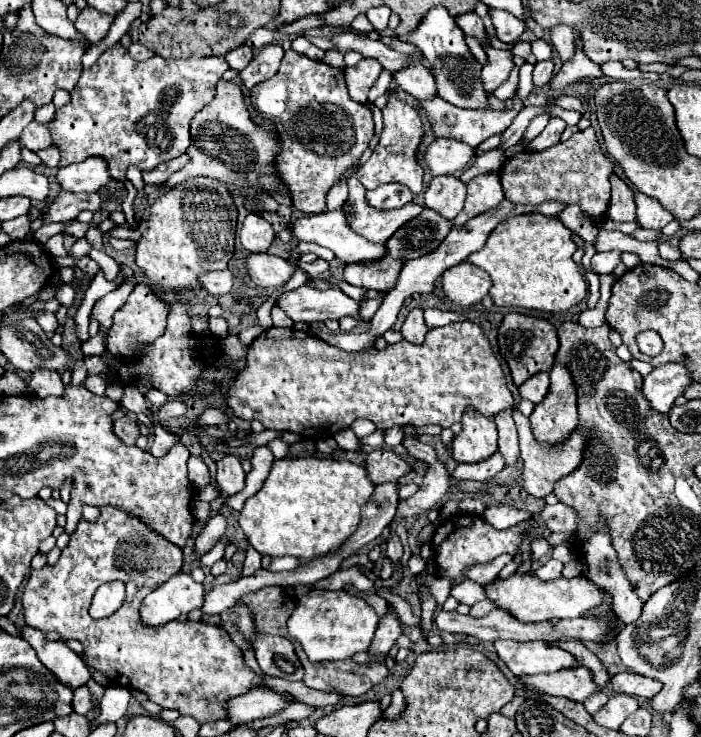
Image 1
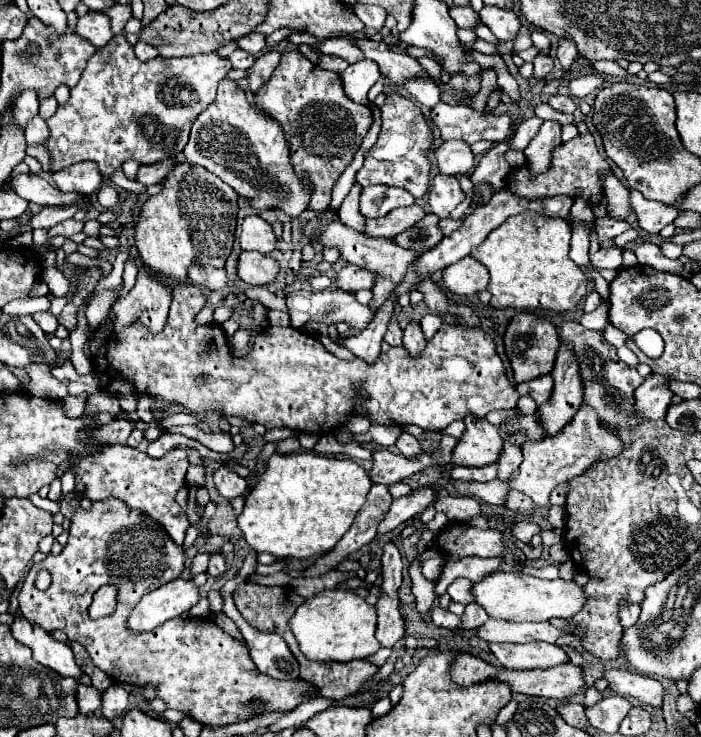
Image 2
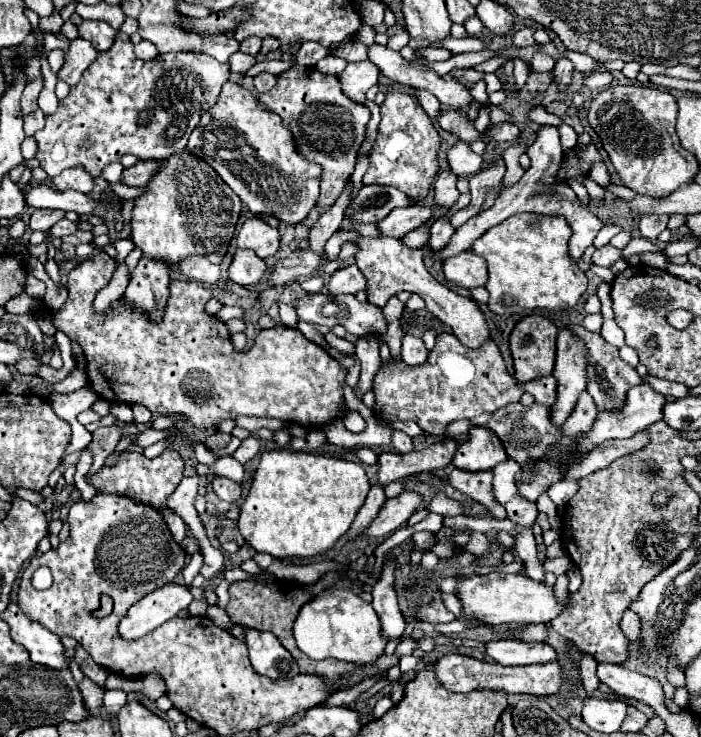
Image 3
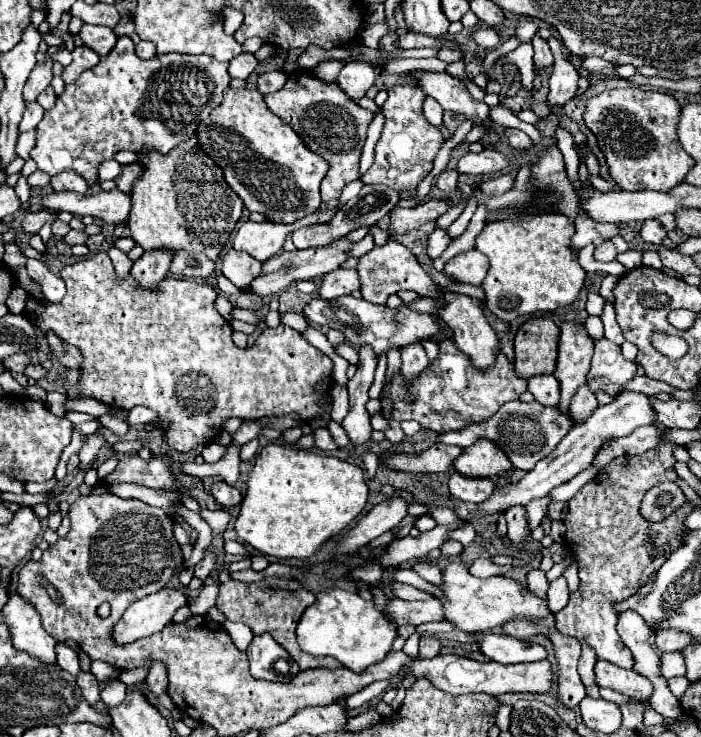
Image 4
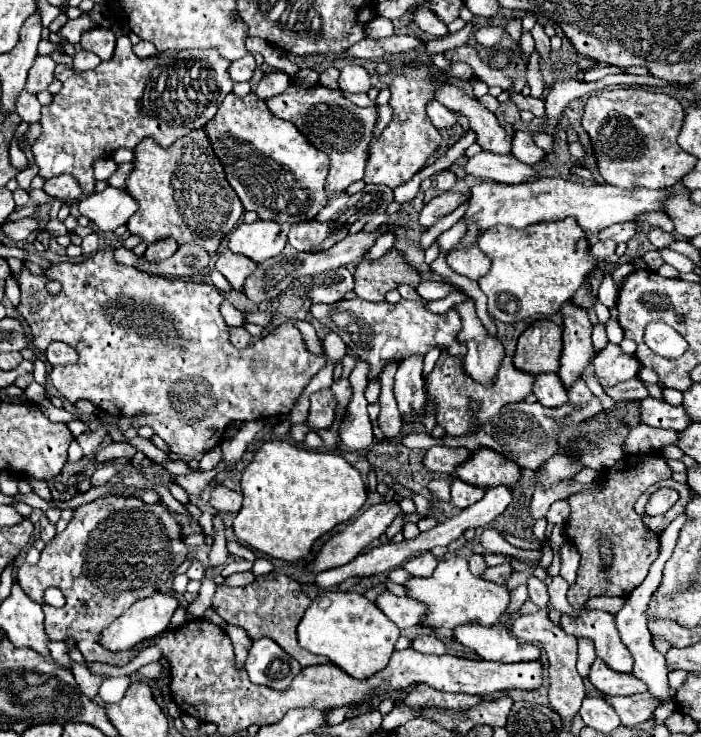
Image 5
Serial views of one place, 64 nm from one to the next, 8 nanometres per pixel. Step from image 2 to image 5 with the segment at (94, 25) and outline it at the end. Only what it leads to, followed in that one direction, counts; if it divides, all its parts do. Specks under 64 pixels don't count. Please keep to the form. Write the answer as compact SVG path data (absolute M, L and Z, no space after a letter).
M92 28L88 32L82 34L80 46L88 52L94 52L98 58L102 60L110 60L114 54L114 46L116 46L116 36L110 28Z

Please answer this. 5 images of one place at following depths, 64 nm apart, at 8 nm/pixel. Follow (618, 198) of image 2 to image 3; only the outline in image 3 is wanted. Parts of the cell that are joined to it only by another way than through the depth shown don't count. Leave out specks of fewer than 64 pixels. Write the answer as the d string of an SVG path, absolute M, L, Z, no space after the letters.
M604 162L592 164L592 168L590 168L590 178L592 178L596 184L610 184L610 174L608 174Z

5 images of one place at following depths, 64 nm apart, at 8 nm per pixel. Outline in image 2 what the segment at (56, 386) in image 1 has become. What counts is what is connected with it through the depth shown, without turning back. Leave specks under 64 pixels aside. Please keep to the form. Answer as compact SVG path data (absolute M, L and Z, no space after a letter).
M30 364L26 368L30 376L30 384L26 386L26 392L30 396L48 398L48 400L60 400L68 396L68 386L56 378L50 376L50 366L46 364Z

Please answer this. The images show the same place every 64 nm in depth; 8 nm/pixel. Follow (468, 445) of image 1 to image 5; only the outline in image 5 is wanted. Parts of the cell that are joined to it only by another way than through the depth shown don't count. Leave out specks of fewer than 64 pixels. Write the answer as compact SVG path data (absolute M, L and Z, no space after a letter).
M482 448L472 454L472 458L458 466L456 476L466 484L478 488L492 488L492 486L506 486L516 490L522 480L522 468L508 460L506 456Z

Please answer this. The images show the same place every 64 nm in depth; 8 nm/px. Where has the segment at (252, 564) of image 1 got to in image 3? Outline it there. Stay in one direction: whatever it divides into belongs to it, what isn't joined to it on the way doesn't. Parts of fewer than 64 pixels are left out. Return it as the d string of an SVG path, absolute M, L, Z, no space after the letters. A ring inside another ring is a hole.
M222 578L219 585L215 589L215 593L216 593L217 597L219 598L218 606L220 608L222 608L223 610L225 610L225 608L229 602L229 599L230 599L230 595L228 592L229 586L230 586L230 583ZM246 630L246 646L250 650L250 662L256 674L272 680L288 680L298 674L296 660L272 632ZM280 662L288 662L288 672L282 670Z

